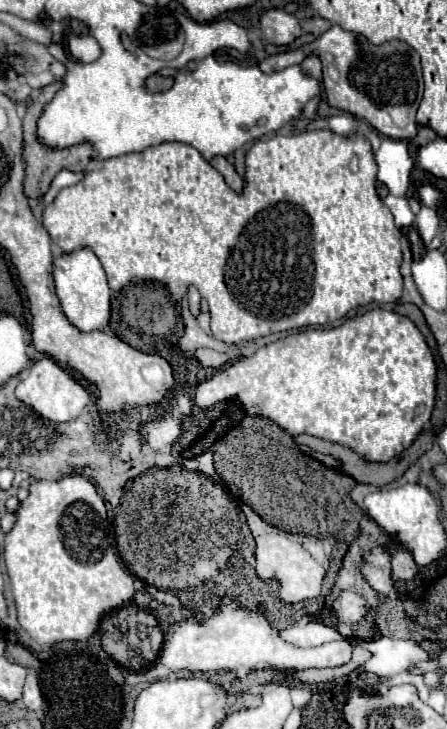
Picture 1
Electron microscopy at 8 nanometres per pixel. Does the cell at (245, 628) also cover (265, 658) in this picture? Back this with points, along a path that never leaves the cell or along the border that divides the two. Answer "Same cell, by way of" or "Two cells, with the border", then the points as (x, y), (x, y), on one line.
Same cell, by way of (257, 642)

